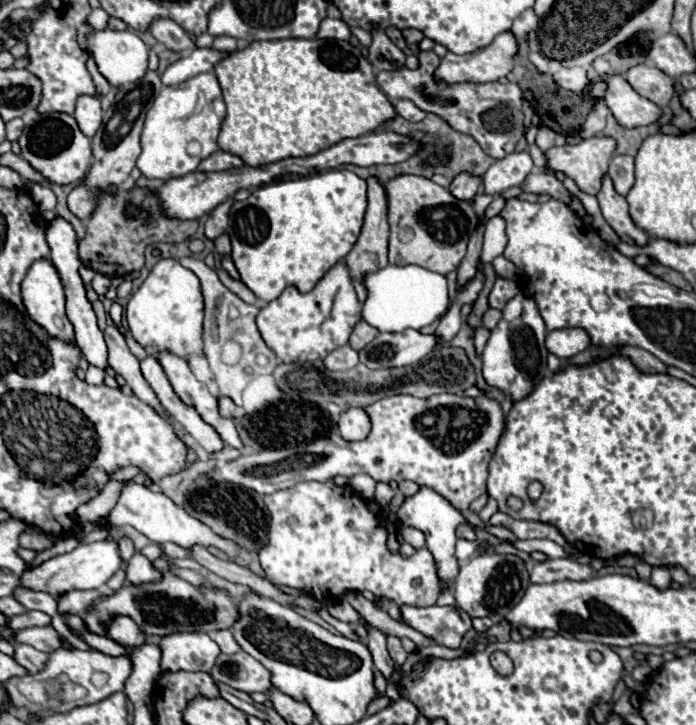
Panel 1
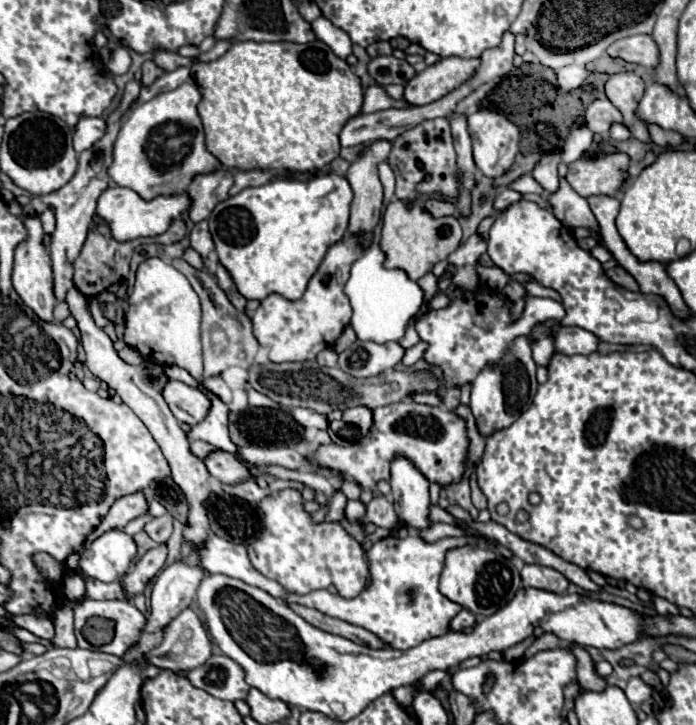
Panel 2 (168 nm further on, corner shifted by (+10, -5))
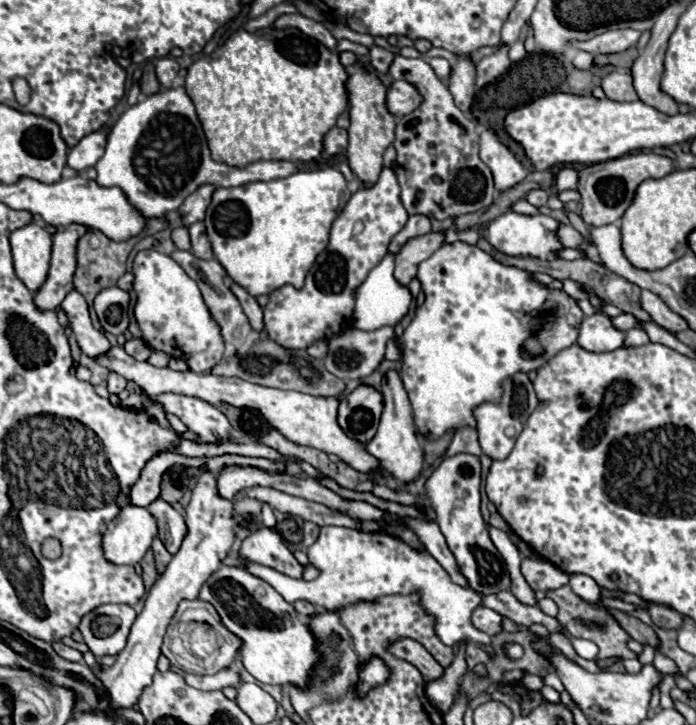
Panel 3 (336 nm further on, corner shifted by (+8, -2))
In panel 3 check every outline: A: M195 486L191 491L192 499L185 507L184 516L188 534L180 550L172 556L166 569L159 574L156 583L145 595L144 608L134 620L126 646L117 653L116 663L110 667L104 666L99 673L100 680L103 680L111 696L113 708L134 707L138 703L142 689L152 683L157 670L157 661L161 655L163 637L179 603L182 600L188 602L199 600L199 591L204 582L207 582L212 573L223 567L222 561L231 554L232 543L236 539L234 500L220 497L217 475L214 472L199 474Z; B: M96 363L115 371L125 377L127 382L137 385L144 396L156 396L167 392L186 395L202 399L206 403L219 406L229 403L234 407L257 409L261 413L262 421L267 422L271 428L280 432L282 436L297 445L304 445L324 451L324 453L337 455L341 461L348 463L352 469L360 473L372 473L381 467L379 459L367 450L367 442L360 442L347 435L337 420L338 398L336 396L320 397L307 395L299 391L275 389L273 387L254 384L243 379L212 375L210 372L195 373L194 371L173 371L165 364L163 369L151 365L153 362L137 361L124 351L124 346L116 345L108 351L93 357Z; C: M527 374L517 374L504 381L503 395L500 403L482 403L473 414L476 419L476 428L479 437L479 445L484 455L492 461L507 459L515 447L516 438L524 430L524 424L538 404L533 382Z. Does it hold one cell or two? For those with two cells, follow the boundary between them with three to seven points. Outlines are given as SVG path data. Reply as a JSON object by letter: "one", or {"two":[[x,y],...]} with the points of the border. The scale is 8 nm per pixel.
{"A":"one","B":"one","C":"one"}

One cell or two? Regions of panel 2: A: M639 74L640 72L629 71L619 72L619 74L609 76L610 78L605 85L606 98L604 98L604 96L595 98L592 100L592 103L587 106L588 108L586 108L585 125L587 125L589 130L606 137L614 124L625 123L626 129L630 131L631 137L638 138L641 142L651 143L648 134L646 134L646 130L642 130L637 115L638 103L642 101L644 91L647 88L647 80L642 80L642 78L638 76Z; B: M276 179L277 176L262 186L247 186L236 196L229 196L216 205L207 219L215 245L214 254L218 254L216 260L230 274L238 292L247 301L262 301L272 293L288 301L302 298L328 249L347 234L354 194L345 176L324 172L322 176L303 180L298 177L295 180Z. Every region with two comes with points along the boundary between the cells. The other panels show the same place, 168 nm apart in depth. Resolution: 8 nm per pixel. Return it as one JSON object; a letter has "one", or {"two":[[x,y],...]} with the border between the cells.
{"A":{"two":[[607,96],[609,101],[622,114],[624,122]]},"B":"one"}

